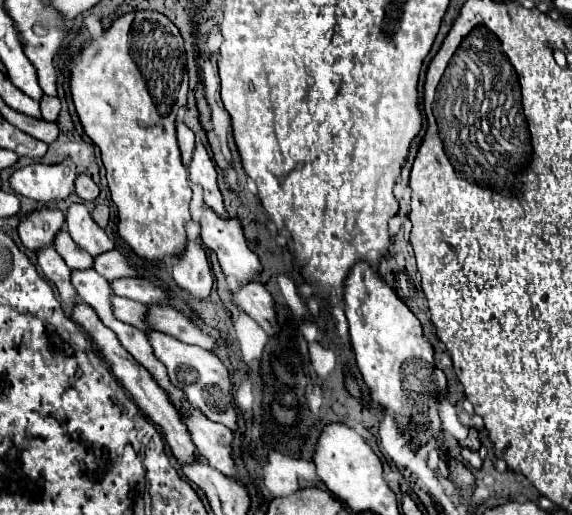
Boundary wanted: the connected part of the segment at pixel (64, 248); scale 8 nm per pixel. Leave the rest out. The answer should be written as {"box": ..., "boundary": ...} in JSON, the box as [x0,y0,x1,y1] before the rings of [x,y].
{"box":[53,228,93,270],"boundary":[[[63,228],[61,234],[57,234],[55,242],[53,242],[55,250],[59,252],[59,256],[65,260],[67,266],[71,266],[71,270],[83,270],[83,268],[91,268],[93,266],[93,256],[85,250],[81,250],[71,236],[67,234],[67,230]]]}

